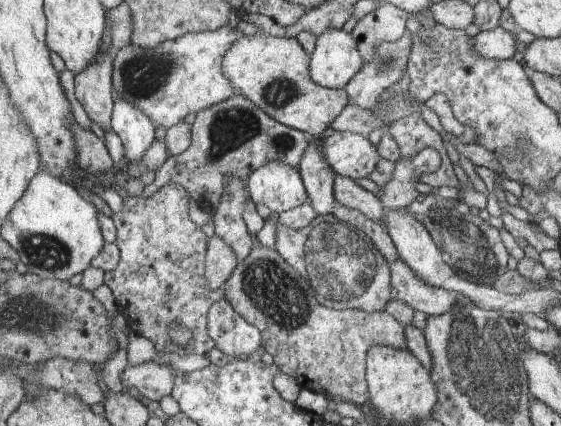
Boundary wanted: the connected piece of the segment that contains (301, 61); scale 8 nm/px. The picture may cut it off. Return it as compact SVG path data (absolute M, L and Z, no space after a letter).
M256 33L243 35L235 41L223 59L223 71L235 87L237 94L253 101L271 118L289 127L307 131L314 139L328 134L331 123L343 114L350 99L346 89L329 89L311 79L310 62L312 56L302 48L296 38L271 37Z

